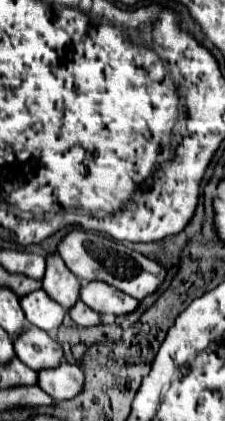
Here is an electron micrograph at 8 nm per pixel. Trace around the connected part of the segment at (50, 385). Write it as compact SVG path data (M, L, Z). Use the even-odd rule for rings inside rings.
M63 362L53 370L39 372L39 386L57 402L75 398L79 390L83 390L83 384L85 384L83 370L71 362Z

